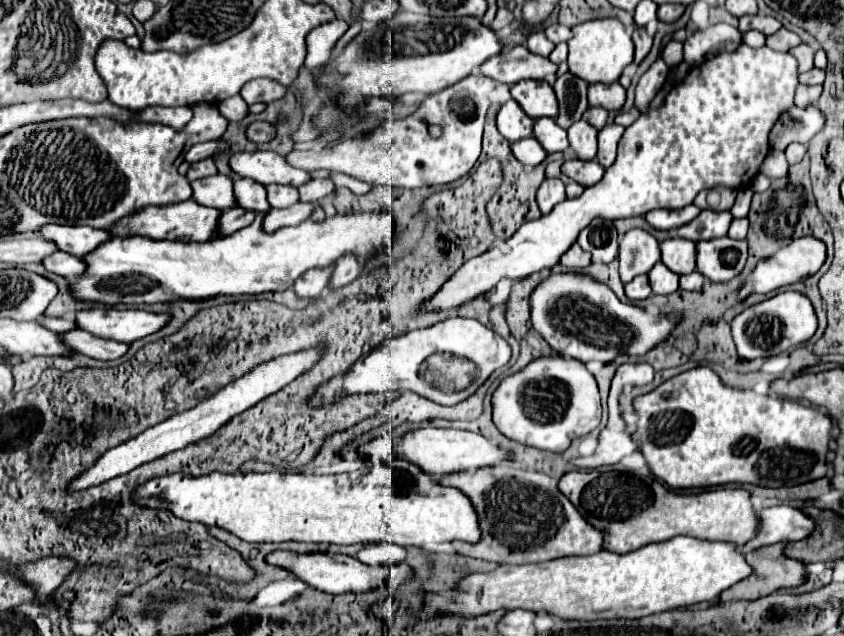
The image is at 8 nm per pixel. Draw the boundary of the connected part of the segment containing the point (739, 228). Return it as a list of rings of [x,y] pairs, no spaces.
[[[734,218],[728,230],[728,236],[736,240],[744,240],[746,232],[748,232],[748,218]]]

